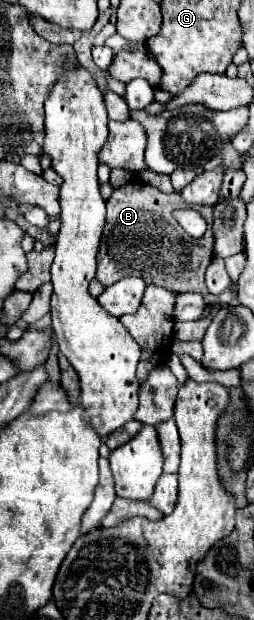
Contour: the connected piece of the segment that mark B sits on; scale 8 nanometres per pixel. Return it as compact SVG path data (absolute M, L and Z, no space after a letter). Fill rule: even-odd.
M130 181L128 185L116 189L106 203L106 229L104 229L104 249L98 251L98 273L96 279L102 285L114 285L124 277L146 277L146 285L162 285L174 293L196 291L206 295L204 273L208 267L208 255L212 263L212 247L214 247L214 207L210 205L190 205L182 201L180 193L166 195L160 189L146 185L142 181ZM194 207L208 221L208 229L204 237L190 237L172 217L174 209Z

